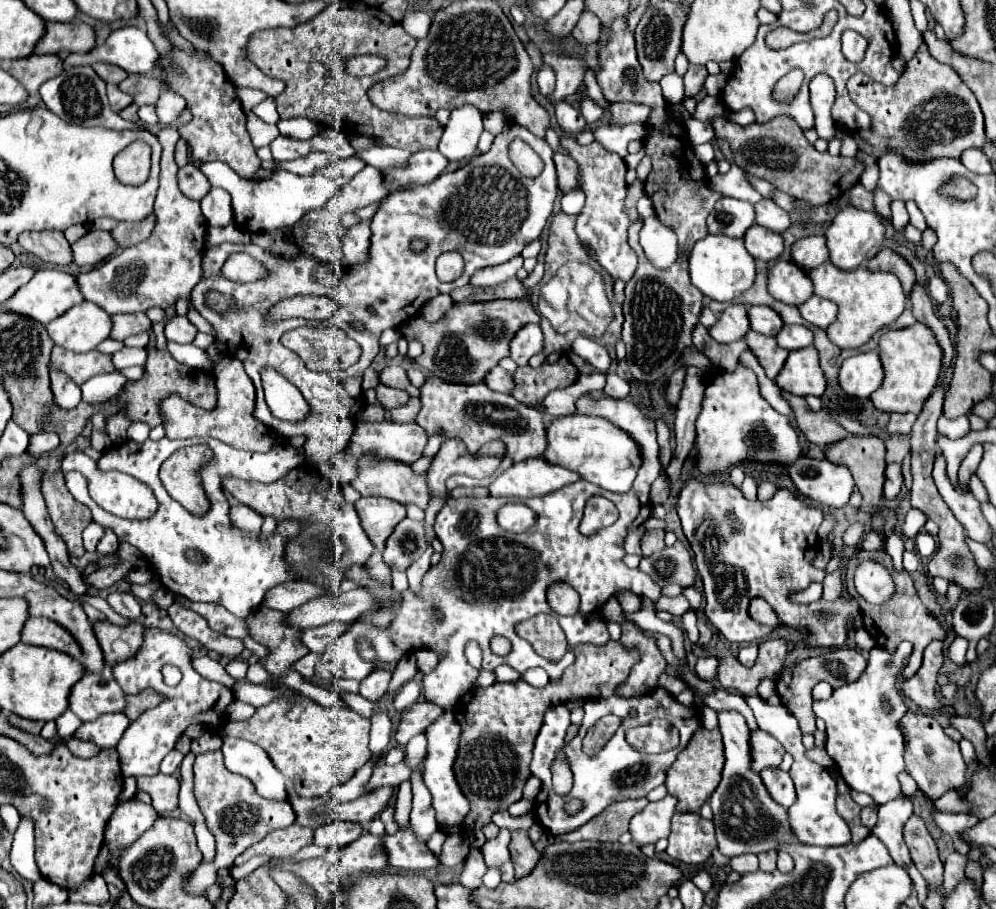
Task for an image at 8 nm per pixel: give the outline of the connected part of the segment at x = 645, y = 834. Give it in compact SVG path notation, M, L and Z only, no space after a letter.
M669 794L663 800L649 802L645 810L641 810L631 818L629 832L633 840L639 846L643 846L643 844L655 844L659 838L667 838L675 804L677 804L675 796L669 796Z

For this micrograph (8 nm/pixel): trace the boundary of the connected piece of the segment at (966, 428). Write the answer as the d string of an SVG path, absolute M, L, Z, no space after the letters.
M959 416L955 420L947 420L947 418L939 418L937 422L937 432L941 436L947 436L949 440L957 440L957 438L963 438L965 434L971 432L971 426L969 426L969 416Z

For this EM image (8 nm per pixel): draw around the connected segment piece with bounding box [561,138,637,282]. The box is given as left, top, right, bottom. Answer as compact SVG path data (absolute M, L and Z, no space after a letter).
M563 138L561 146L569 150L571 158L579 164L577 180L581 182L581 190L587 196L585 208L583 208L583 222L577 222L575 232L585 246L585 250L601 262L601 266L611 274L613 280L629 282L637 268L637 254L627 244L627 230L633 224L631 218L625 212L625 196L627 196L627 164L617 154L611 154L605 150L599 142L591 142L587 146L581 146L575 142L575 138Z

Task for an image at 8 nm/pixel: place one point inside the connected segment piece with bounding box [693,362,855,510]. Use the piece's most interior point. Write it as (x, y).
(732, 397)

